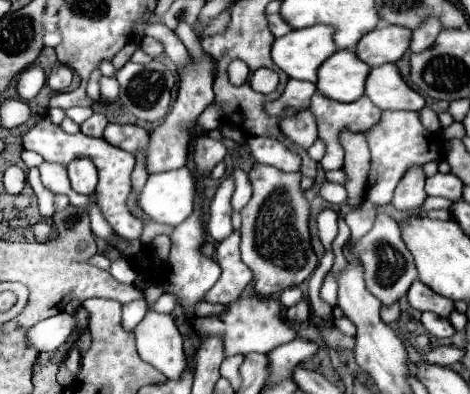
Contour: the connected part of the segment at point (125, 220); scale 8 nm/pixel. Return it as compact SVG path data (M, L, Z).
M40 121L32 129L28 129L22 135L22 145L24 145L24 149L32 149L32 151L40 153L46 161L54 161L54 163L62 163L62 165L68 165L70 159L76 159L76 157L88 157L98 169L98 177L100 177L100 183L98 183L98 207L100 207L102 215L106 217L106 221L124 239L138 239L142 235L144 225L130 215L126 204L132 188L131 173L135 166L135 157L132 153L112 147L104 137L96 139L96 137L88 137L84 133L68 135L58 125L54 125L52 121Z

